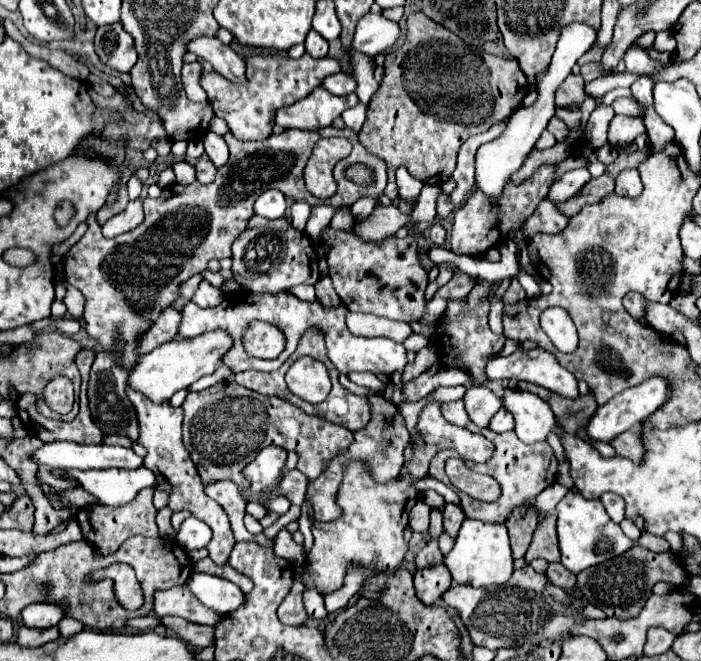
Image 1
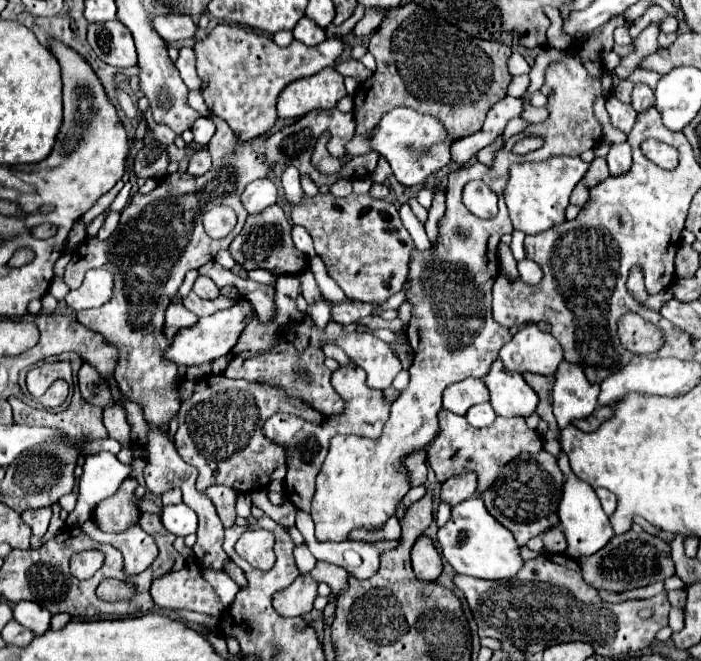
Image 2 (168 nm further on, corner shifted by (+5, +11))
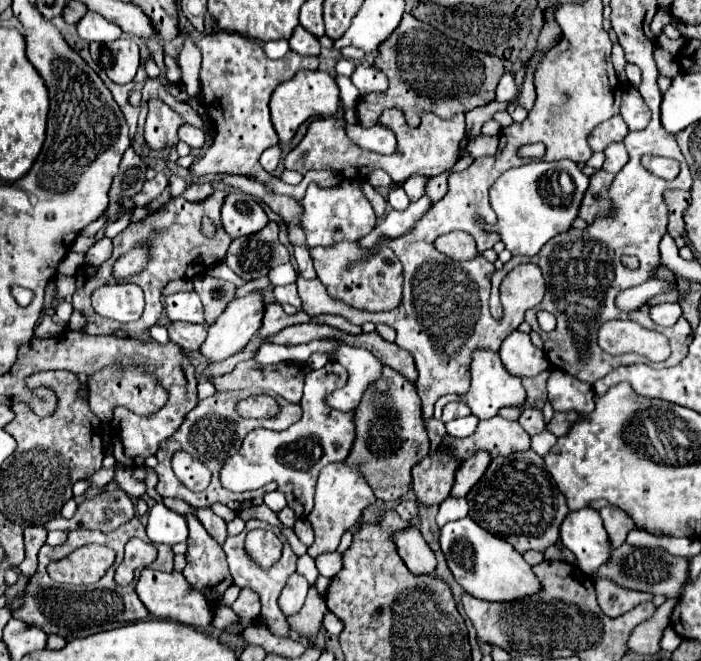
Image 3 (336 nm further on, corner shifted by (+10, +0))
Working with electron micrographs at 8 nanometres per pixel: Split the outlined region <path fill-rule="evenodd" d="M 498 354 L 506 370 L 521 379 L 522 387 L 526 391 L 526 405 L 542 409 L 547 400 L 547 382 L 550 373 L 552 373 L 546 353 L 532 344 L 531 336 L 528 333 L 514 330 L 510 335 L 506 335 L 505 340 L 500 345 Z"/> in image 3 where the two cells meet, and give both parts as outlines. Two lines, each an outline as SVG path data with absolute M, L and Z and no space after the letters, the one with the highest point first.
M520 330L506 335L498 354L506 370L520 379L536 376L551 367L546 353L532 344L528 333Z
M551 367L536 376L521 378L522 387L526 391L526 405L542 409L547 400L547 382L552 373Z

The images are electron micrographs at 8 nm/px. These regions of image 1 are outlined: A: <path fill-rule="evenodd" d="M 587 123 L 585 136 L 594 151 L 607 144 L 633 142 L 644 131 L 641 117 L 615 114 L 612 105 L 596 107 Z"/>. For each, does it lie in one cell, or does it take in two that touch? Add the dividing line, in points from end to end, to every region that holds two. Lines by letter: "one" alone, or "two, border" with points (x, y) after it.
A: two, border (615, 114), (611, 118), (606, 133), (609, 143)

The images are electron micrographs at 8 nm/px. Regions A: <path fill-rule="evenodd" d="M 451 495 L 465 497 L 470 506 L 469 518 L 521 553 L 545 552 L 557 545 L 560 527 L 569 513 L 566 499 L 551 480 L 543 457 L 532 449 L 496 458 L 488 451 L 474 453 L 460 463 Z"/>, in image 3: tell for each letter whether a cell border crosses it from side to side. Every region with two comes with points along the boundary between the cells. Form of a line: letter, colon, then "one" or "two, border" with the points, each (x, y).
A: two, border (493, 458), (477, 481), (468, 490), (466, 496)

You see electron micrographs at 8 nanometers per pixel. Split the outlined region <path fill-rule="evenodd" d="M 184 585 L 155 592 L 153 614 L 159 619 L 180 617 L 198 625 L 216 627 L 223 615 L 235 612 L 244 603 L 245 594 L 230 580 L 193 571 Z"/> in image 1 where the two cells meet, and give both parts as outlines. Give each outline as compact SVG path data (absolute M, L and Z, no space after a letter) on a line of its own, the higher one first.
M193 571L187 581L196 599L218 614L226 615L235 612L244 603L245 594L230 580Z
M187 583L155 592L153 614L159 619L180 617L198 625L216 627L223 615L196 599Z

